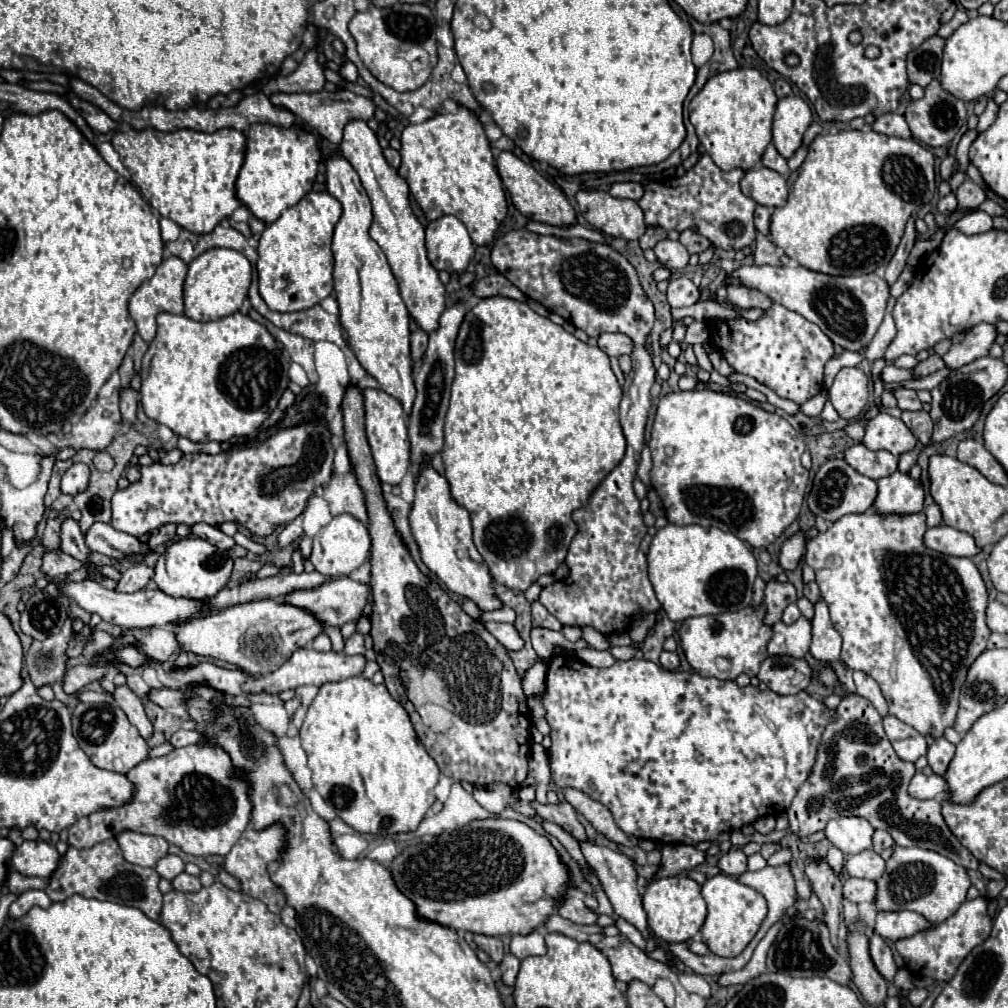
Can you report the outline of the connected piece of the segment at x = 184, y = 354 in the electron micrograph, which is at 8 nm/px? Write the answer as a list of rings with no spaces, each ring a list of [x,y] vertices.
[[[160,313],[156,317],[158,331],[142,359],[142,387],[140,401],[144,413],[170,427],[176,435],[190,441],[228,441],[232,437],[254,435],[262,423],[276,409],[290,379],[280,343],[268,333],[264,325],[242,313],[232,313],[218,321],[192,321],[184,315]]]

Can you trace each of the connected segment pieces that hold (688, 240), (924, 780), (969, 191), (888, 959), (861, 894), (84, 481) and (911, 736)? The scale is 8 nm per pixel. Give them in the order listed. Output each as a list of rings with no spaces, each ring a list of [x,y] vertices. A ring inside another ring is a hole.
[[[691,229],[680,233],[679,241],[686,247],[690,255],[700,254],[706,250],[706,247],[712,246],[714,249],[716,248],[708,239]]]
[[[916,773],[908,785],[908,795],[916,799],[934,799],[946,791],[946,781],[940,775],[926,777],[924,773]]]
[[[966,177],[962,181],[962,185],[956,189],[956,197],[958,197],[958,205],[962,205],[966,209],[974,209],[974,207],[978,207],[986,199],[982,187],[976,185],[970,177]]]
[[[872,935],[872,939],[870,939],[870,957],[872,957],[878,973],[890,983],[894,979],[894,975],[896,975],[896,963],[892,959],[890,947],[878,935]]]
[[[850,877],[844,883],[844,897],[854,903],[874,903],[876,899],[876,883],[870,879]]]
[[[74,463],[62,477],[62,493],[78,495],[88,489],[90,481],[90,467],[84,463]]]
[[[886,715],[882,719],[882,725],[884,725],[886,737],[890,739],[896,755],[902,761],[912,761],[914,763],[918,757],[926,755],[926,747],[928,747],[926,739],[916,729],[910,729],[910,725],[898,721],[892,715]]]

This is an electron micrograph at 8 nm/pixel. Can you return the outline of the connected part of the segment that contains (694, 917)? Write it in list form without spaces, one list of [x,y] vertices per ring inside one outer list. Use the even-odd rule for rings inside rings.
[[[686,875],[652,881],[642,895],[642,905],[648,915],[650,931],[660,941],[666,941],[666,943],[690,941],[700,931],[700,927],[706,919],[706,903],[700,895],[700,885]]]

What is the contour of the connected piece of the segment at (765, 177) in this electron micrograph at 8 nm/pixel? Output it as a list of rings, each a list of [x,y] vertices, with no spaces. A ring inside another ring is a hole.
[[[768,167],[746,171],[740,181],[740,187],[744,195],[752,197],[758,205],[764,207],[782,207],[788,199],[786,179]]]

